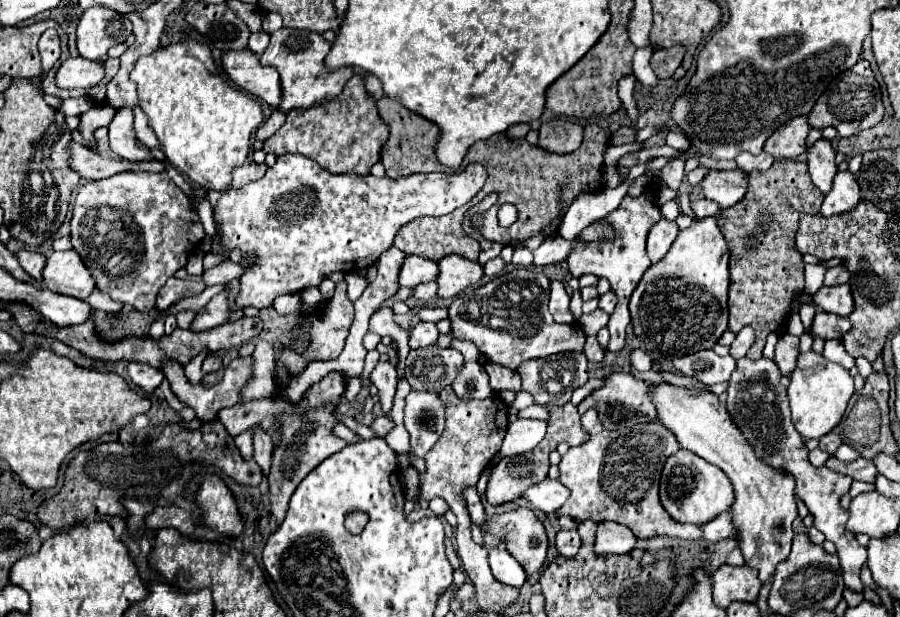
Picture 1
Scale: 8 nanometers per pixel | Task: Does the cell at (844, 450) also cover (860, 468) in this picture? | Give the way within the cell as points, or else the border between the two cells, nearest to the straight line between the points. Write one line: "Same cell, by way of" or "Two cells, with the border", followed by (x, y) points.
Two cells, with the border (832, 456), (835, 459), (844, 462), (854, 461), (855, 459), (858, 459), (860, 456)

